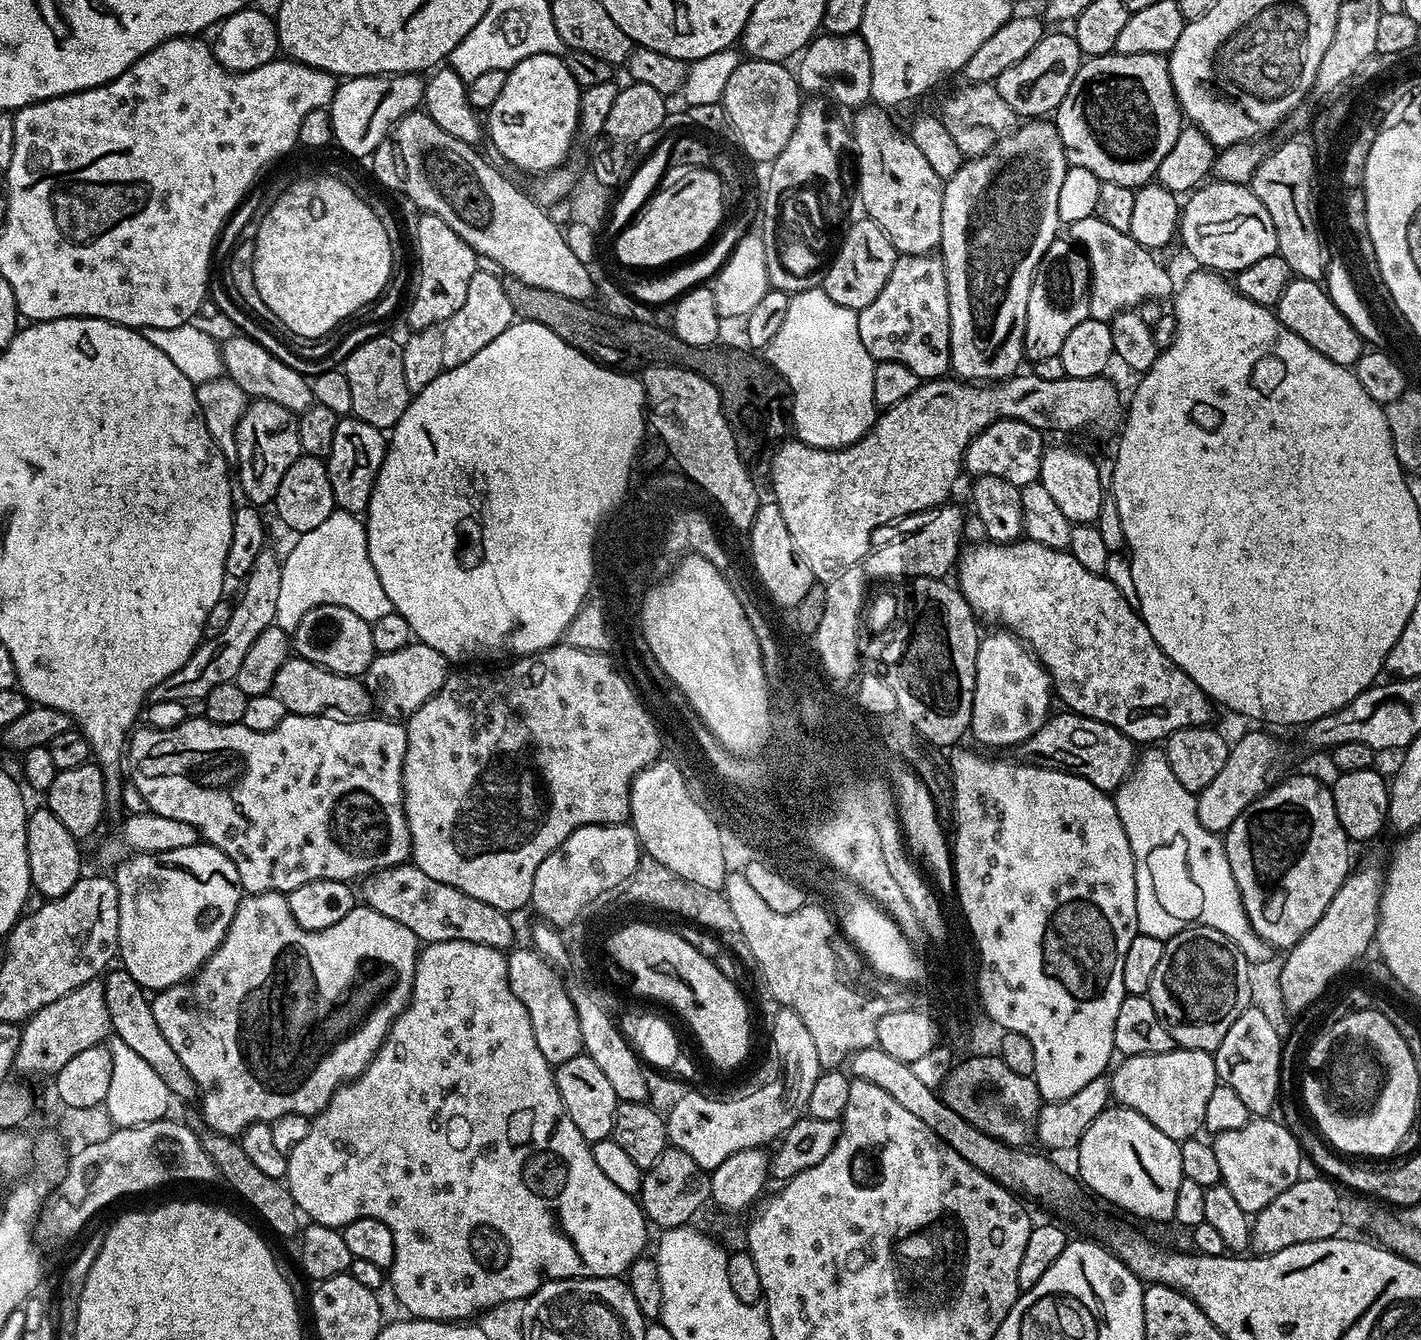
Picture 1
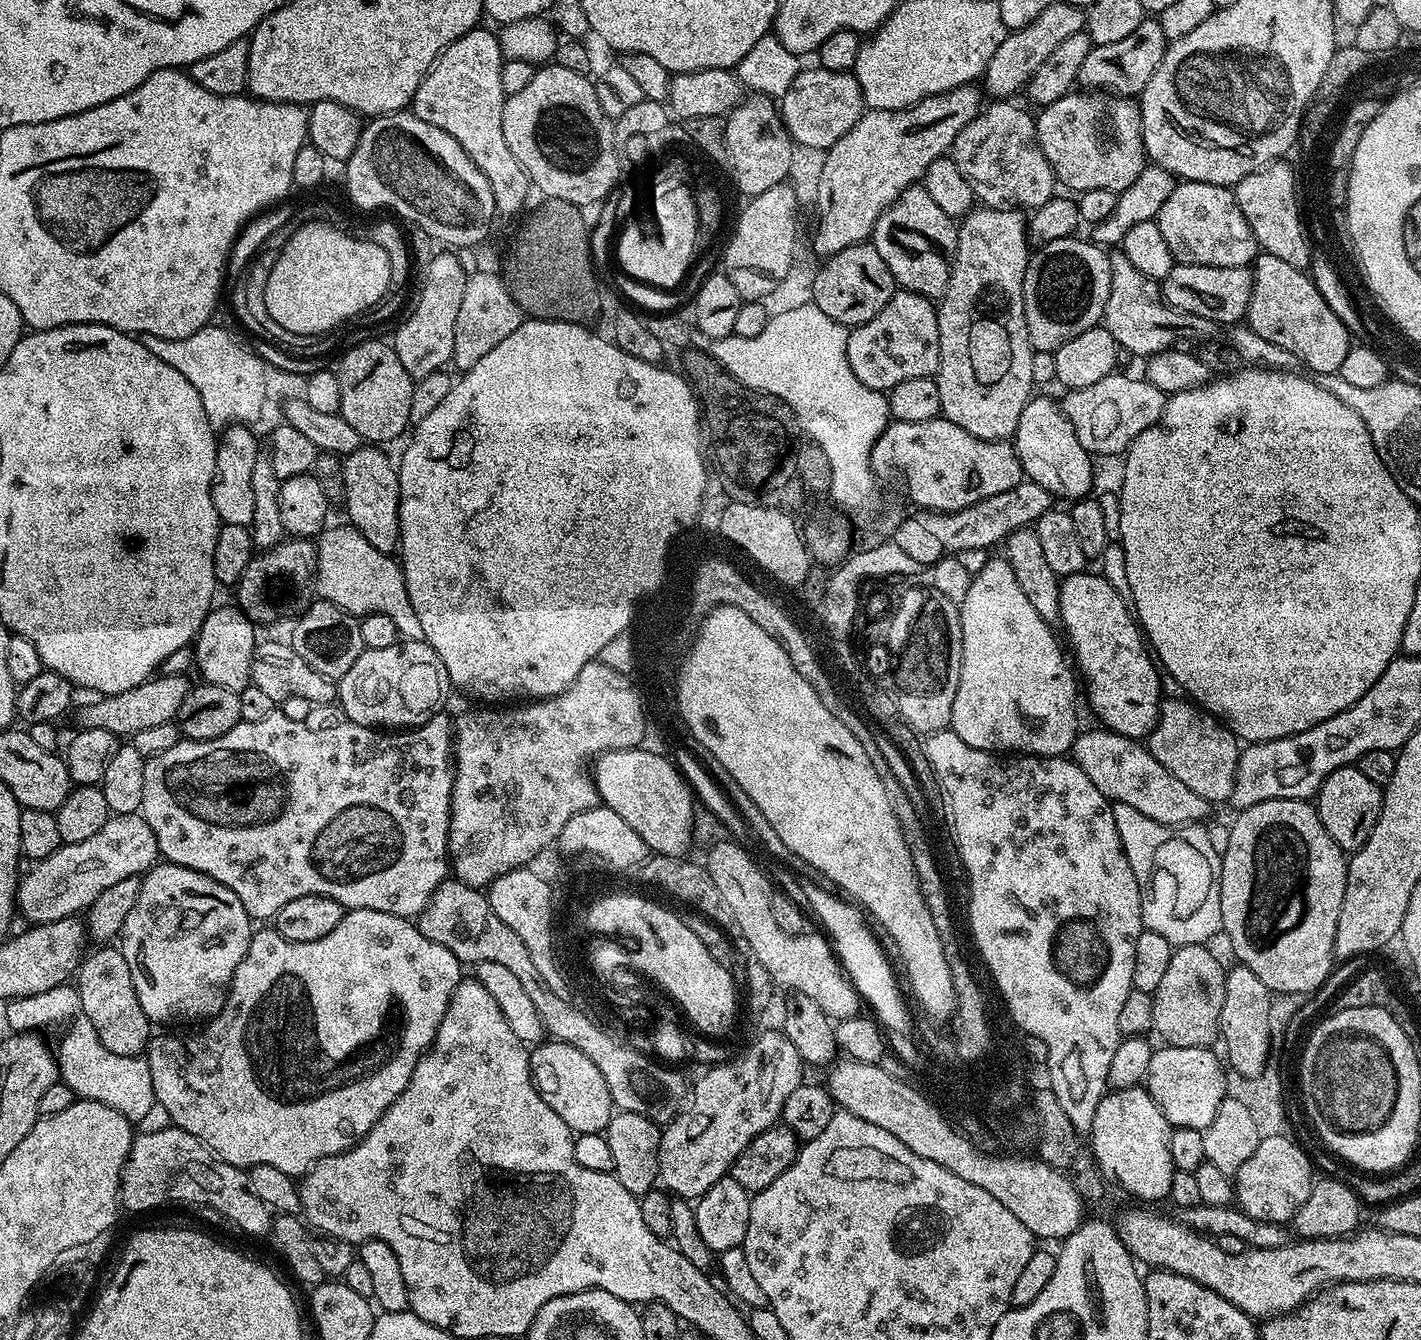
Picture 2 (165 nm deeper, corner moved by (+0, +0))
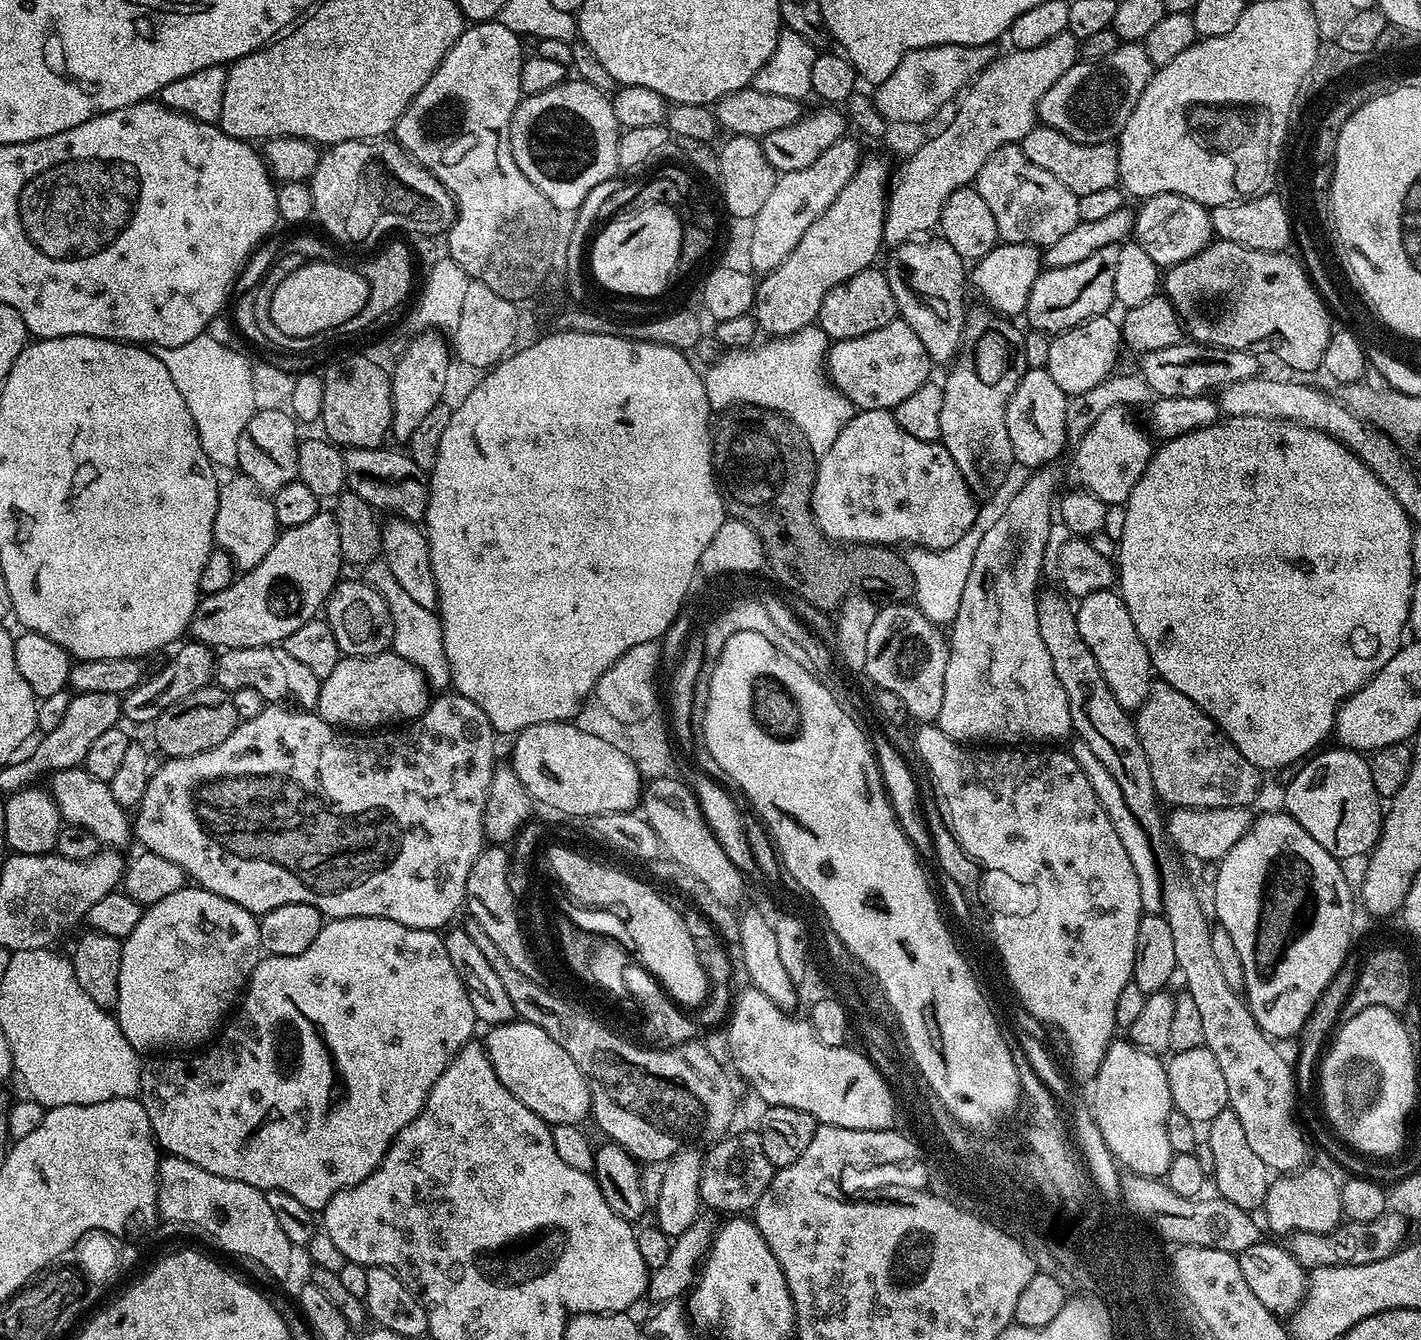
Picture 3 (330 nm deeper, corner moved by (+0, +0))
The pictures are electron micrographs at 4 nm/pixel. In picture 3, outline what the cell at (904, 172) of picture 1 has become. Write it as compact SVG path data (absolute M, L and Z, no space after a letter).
M913 238L904 244L895 245L891 249L892 257L888 260L889 268L886 268L886 275L890 282L890 290L894 294L899 319L906 321L910 330L914 330L914 334L918 334L918 338L926 346L926 352L930 354L933 365L948 366L955 361L964 339L966 262L954 251L954 246L950 246L950 242L946 242L942 238L928 239L932 238Z

